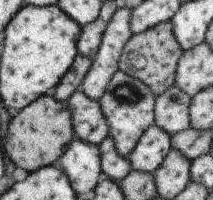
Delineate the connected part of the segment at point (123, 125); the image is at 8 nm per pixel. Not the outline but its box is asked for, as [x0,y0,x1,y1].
[98,69,154,158]

